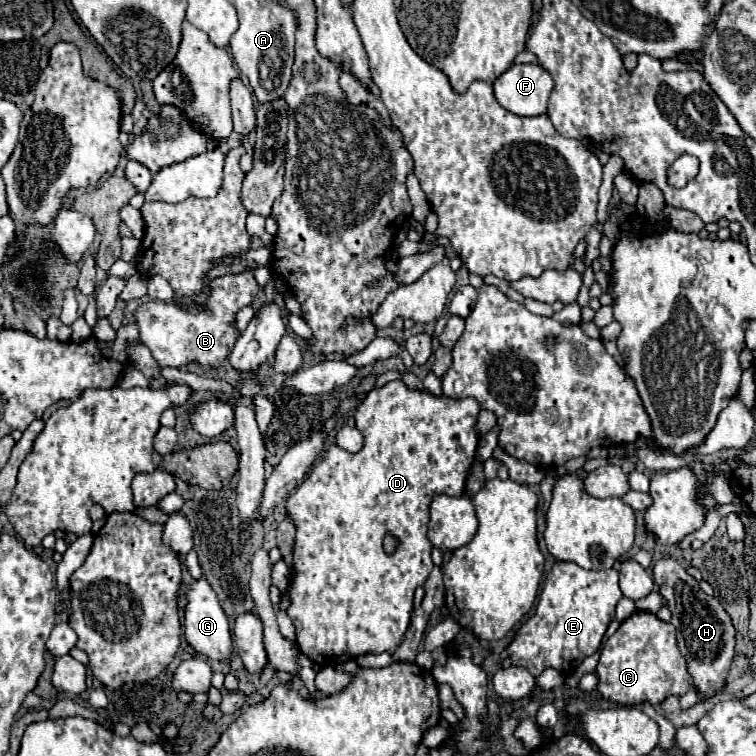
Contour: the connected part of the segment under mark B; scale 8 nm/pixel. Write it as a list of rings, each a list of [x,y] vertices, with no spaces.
[[[254,269],[236,275],[222,275],[208,283],[208,297],[202,309],[192,313],[180,307],[166,305],[162,301],[148,301],[138,307],[136,323],[140,327],[140,341],[152,351],[160,367],[184,367],[200,363],[204,369],[218,367],[228,355],[240,331],[236,329],[236,313],[250,305],[260,291],[254,279]]]

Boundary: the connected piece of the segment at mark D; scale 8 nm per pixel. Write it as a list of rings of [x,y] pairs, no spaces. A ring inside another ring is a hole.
[[[390,381],[384,387],[378,387],[366,395],[366,399],[356,407],[354,419],[356,427],[364,435],[364,447],[358,453],[348,453],[336,445],[330,445],[326,451],[326,457],[310,469],[306,475],[304,483],[296,487],[296,491],[290,495],[286,501],[286,511],[290,521],[296,527],[296,545],[294,545],[294,575],[290,577],[290,597],[292,605],[288,607],[288,615],[296,627],[296,643],[300,645],[300,651],[320,667],[328,665],[338,665],[350,659],[356,659],[366,653],[394,653],[396,647],[400,645],[408,625],[410,625],[410,615],[412,615],[412,597],[418,585],[424,585],[428,579],[428,573],[432,571],[432,543],[426,537],[428,531],[428,519],[430,519],[430,503],[436,495],[464,495],[464,485],[470,473],[470,467],[476,459],[476,449],[478,449],[478,431],[476,431],[476,419],[480,413],[480,405],[474,397],[464,397],[464,399],[450,399],[446,395],[432,395],[428,391],[420,389],[408,389],[402,381]],[[386,535],[394,535],[398,545],[394,553],[386,553],[382,547],[382,541]]]

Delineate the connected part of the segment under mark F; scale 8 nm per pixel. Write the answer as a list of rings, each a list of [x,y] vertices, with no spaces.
[[[514,63],[493,84],[498,103],[516,115],[540,115],[546,113],[548,97],[552,91],[552,77],[540,65]]]

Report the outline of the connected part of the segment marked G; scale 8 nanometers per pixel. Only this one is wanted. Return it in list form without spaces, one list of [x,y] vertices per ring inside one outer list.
[[[204,579],[194,581],[188,591],[188,605],[184,611],[184,629],[186,629],[186,639],[194,647],[194,651],[198,651],[214,661],[228,661],[234,657],[230,619],[224,613],[224,609],[220,607],[216,593]]]

